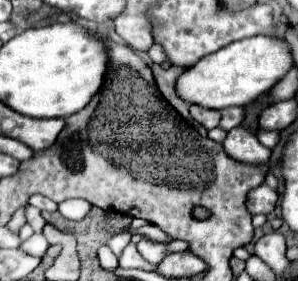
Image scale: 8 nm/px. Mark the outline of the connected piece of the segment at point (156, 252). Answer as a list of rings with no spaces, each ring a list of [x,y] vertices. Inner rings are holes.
[[[141,240],[137,244],[137,250],[145,260],[149,260],[153,264],[159,264],[163,260],[163,254],[165,254],[165,244],[155,244],[155,242],[149,242],[149,240]]]

